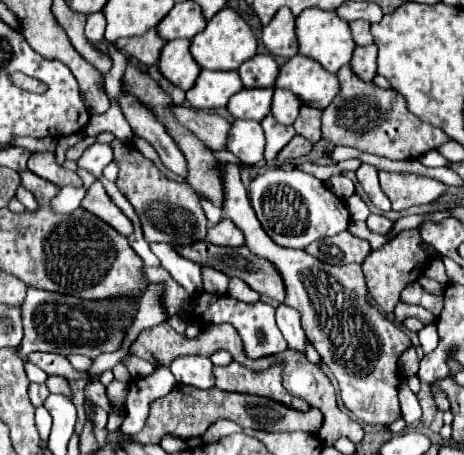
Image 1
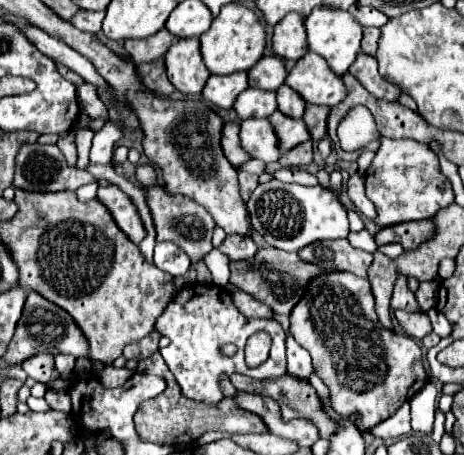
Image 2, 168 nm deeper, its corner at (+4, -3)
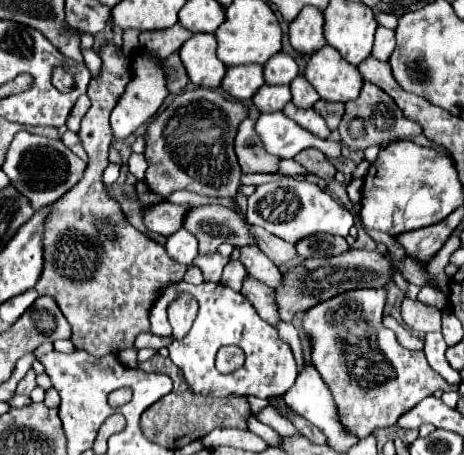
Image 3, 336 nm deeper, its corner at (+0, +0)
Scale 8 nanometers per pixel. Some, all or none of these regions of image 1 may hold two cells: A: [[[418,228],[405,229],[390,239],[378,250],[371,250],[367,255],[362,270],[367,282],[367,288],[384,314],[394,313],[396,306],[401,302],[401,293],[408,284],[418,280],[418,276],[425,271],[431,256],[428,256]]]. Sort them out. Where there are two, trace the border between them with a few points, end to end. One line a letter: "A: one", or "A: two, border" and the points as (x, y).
A: one

